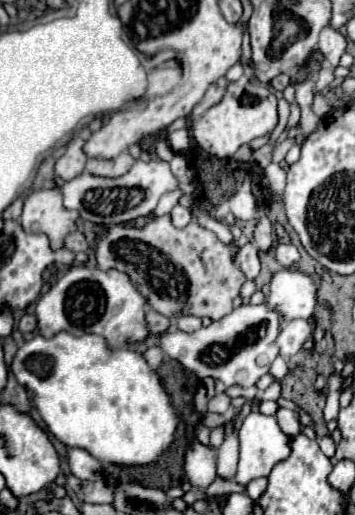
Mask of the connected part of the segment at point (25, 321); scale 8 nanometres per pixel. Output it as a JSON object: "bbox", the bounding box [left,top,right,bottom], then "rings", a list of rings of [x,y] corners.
{"bbox":[19,314,37,334],"rings":[[[23,314],[19,320],[19,332],[21,334],[35,332],[35,328],[37,328],[37,316],[35,314]]]}

